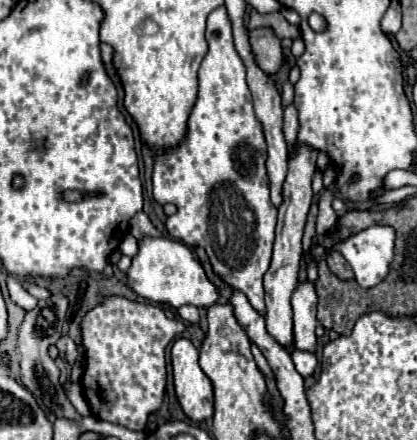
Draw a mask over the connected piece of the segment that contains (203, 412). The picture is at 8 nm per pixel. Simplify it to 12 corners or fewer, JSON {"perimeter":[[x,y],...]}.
{"perimeter":[[187,340],[171,348],[173,380],[183,412],[213,416],[213,384]]}

